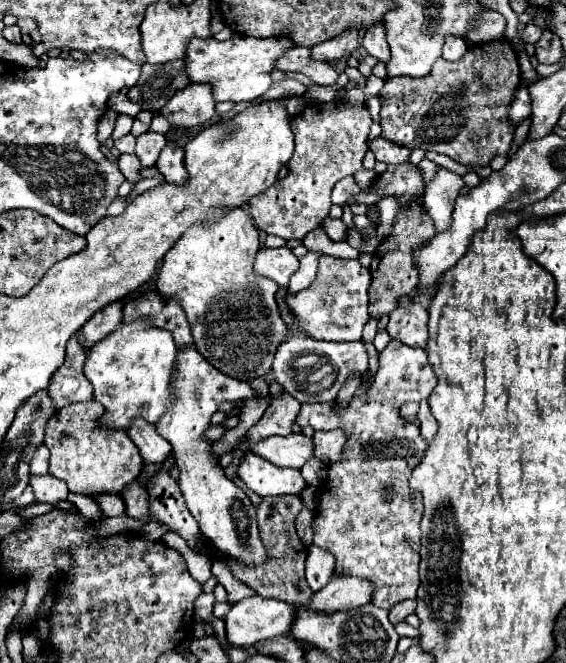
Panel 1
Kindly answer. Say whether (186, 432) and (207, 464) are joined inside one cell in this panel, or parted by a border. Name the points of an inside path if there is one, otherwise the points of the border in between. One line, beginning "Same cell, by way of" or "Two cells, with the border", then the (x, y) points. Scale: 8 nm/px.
Same cell, by way of (191, 448)

